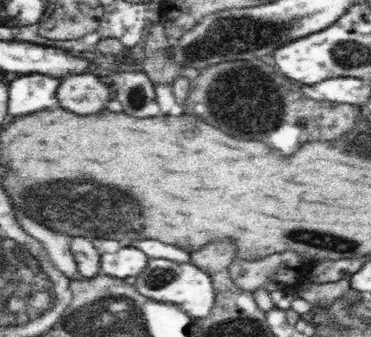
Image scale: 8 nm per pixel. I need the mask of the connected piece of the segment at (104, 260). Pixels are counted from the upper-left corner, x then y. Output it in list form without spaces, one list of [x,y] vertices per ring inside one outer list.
[[[131,245],[122,246],[113,253],[103,253],[100,256],[101,275],[131,281],[147,266],[148,256]]]

